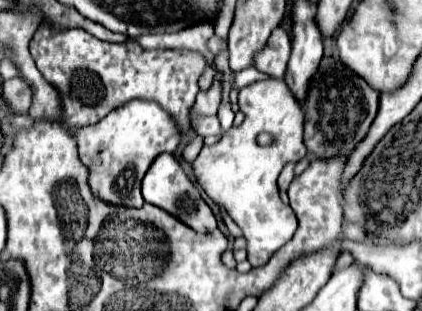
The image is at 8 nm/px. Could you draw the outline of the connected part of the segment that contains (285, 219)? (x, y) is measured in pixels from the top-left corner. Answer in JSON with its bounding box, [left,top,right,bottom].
[193,28,307,266]

